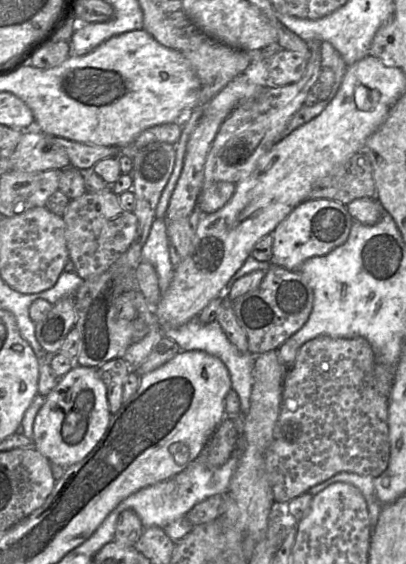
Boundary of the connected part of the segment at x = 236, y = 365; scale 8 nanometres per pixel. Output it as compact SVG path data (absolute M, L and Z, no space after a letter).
M194 318L186 324L177 327L162 325L162 333L164 336L174 340L181 351L198 350L219 358L229 372L232 390L239 396L240 414L242 415L248 411L252 392L252 370L254 368L255 355L250 352L239 351L227 339L216 320L203 324L198 318Z

